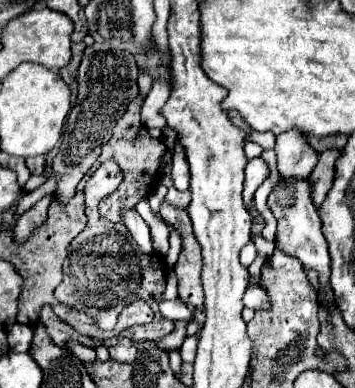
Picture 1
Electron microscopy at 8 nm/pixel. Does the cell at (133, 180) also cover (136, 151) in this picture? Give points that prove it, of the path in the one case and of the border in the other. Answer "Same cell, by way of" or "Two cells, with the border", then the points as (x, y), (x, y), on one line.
Same cell, by way of (136, 166)

